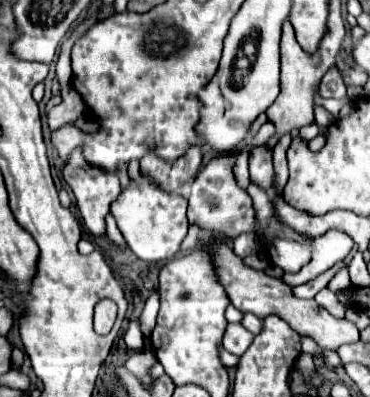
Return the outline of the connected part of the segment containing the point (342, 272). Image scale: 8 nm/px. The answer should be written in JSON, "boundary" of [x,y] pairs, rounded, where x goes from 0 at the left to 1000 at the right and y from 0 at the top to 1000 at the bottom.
{"boundary":[[[924,673],[924,678],[914,678],[914,683],[908,683],[908,693],[892,703],[886,728],[892,728],[892,733],[935,733],[935,728],[957,733],[957,723],[946,718],[946,703],[941,703],[941,683],[935,683],[930,673]]]}

